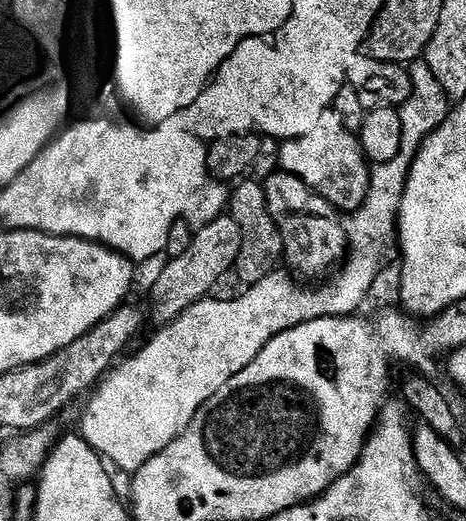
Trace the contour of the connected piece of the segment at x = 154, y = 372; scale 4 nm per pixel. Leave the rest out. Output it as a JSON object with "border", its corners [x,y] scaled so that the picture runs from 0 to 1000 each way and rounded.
{"border":[[[893,117],[880,123],[882,184],[863,205],[854,207],[865,234],[865,261],[861,263],[861,294],[843,301],[843,309],[807,313],[796,324],[796,361],[783,386],[764,405],[751,407],[749,426],[742,430],[745,464],[749,468],[749,495],[725,514],[721,536],[704,534],[695,551],[674,559],[674,549],[639,551],[635,537],[622,526],[605,528],[605,518],[590,518],[584,528],[569,532],[569,539],[552,539],[528,553],[530,566],[521,566],[506,582],[500,574],[461,574],[446,570],[433,582],[418,582],[393,605],[382,605],[371,618],[343,626],[341,637],[292,678],[283,689],[266,687],[202,745],[200,756],[185,768],[187,783],[178,789],[178,821],[174,833],[200,864],[212,868],[232,891],[258,896],[264,904],[288,908],[311,893],[337,869],[345,869],[373,843],[388,833],[414,808],[414,800],[517,708],[528,697],[541,697],[577,662],[586,647],[612,639],[648,620],[680,616],[682,612],[723,612],[753,608],[788,574],[813,518],[822,512],[822,495],[839,472],[850,472],[856,449],[858,405],[863,386],[873,380],[873,344],[886,334],[891,303],[908,286],[910,274],[923,261],[936,257],[942,246],[957,238],[964,226],[964,192],[955,171],[946,171],[946,155],[929,148],[929,132],[921,132],[914,117]]]}

